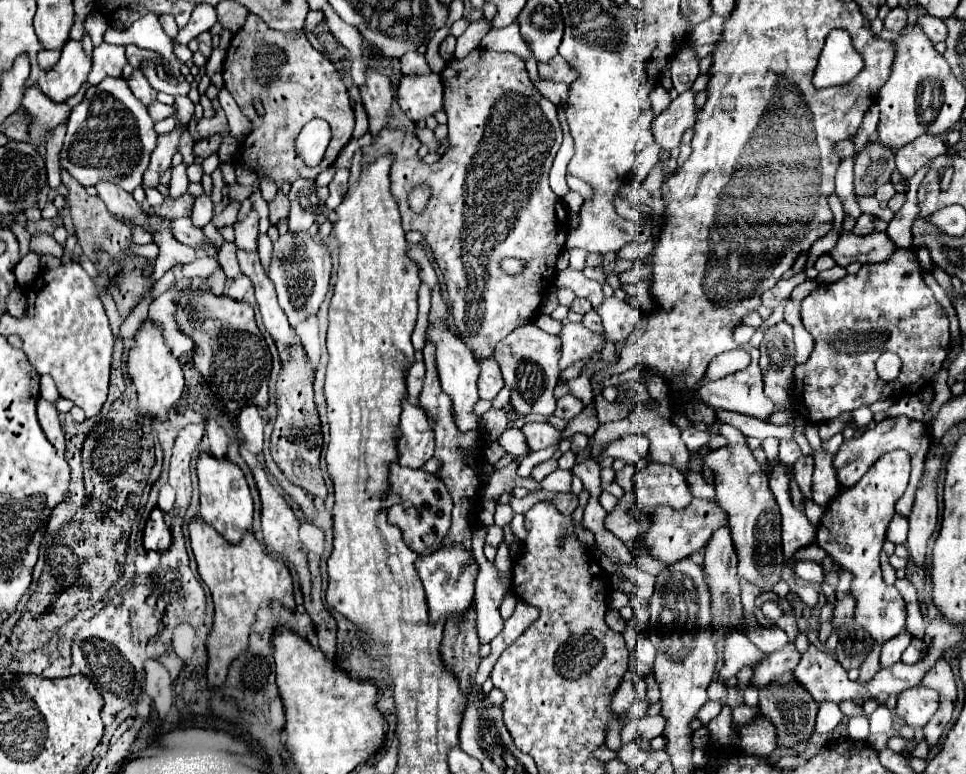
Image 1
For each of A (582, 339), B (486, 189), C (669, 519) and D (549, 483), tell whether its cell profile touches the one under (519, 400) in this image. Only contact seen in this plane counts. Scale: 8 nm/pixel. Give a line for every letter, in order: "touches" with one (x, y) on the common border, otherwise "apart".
A: touches (559, 354)
B: touches (508, 333)
C: apart
D: apart

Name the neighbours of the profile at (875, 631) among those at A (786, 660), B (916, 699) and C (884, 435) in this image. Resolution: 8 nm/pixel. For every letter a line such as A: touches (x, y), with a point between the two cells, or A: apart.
A: apart
B: apart
C: touches (877, 460)

